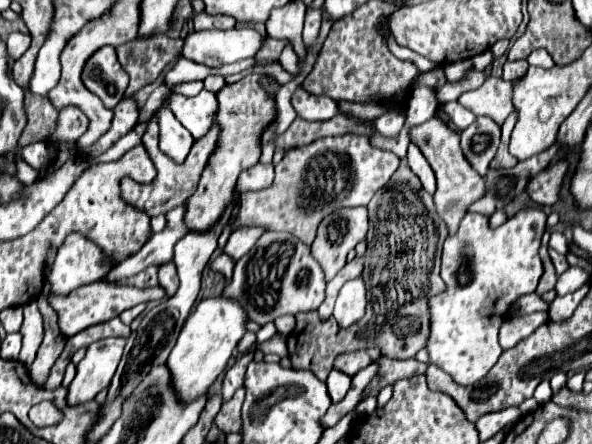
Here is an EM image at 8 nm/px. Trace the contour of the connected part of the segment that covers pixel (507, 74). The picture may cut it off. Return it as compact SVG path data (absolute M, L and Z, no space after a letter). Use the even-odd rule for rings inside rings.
M514 60L514 62L506 62L504 64L504 80L514 80L514 78L520 78L524 76L528 70L528 62L526 60Z

